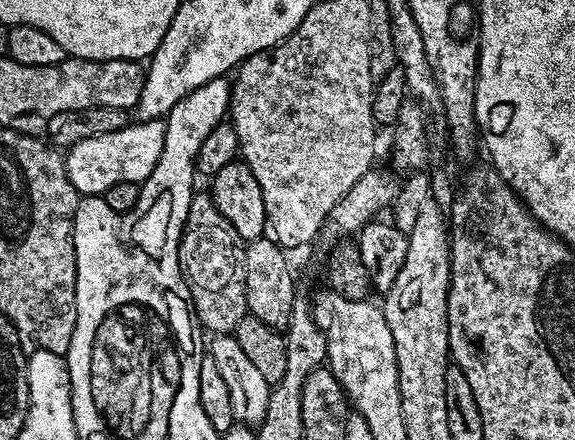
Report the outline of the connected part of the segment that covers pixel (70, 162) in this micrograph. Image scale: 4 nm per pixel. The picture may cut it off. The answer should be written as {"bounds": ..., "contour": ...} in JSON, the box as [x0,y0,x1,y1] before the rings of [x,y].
{"bounds":[64,119,167,197],"contour":[[[161,119],[134,121],[114,133],[88,137],[67,148],[64,168],[77,194],[87,197],[103,195],[114,184],[138,183],[148,179],[162,155],[167,124]]]}

